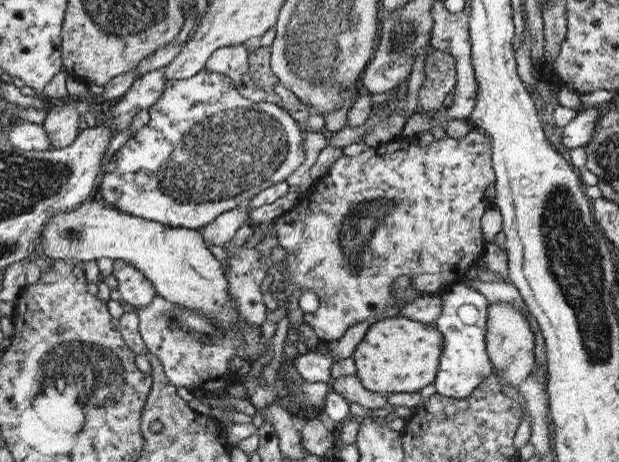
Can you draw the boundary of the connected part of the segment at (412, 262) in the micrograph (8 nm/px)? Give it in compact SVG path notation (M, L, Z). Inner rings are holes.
M472 128L465 137L457 138L441 138L434 139L430 144L425 146L419 145L417 140L411 138L403 138L381 143L378 147L370 147L363 153L356 156L343 155L332 166L326 176L315 180L310 186L309 193L303 197L297 197L294 207L287 212L279 215L270 223L261 224L267 227L266 236L274 233L277 236L279 247L287 250L287 260L289 272L289 282L286 287L281 286L283 294L292 293L293 290L300 289L305 292L311 292L318 296L321 302L319 308L313 313L304 313L304 322L309 324L317 334L321 342L331 343L339 341L344 337L353 326L365 322L368 318L386 319L390 316L398 316L401 309L406 304L397 304L393 300L393 282L399 277L407 277L413 282L413 289L417 289L417 293L424 297L432 293L441 292L441 288L447 288L449 284L453 284L453 280L459 280L461 276L467 276L469 266L475 263L475 260L483 254L483 236L481 236L481 216L484 212L491 208L493 202L489 201L484 192L493 185L495 187L496 173L492 167L492 145L489 137L482 131Z

